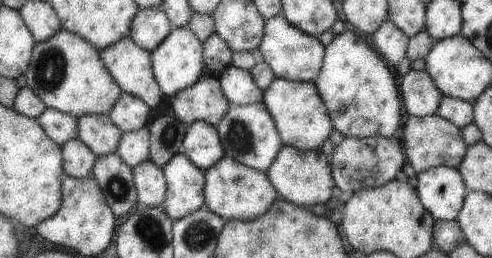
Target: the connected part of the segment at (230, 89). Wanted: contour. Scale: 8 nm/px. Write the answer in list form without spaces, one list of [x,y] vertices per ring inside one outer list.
[[[231,64],[217,77],[220,79],[221,90],[232,105],[253,105],[263,101],[263,90],[254,83],[250,71]]]

